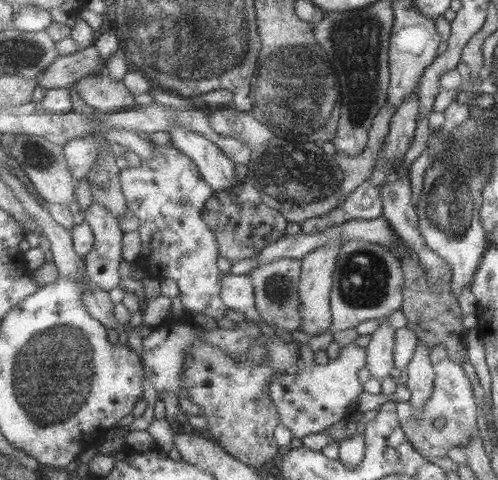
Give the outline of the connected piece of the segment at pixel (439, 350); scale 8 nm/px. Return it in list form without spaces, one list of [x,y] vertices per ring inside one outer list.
[[[444,345],[432,348],[431,361],[436,371],[436,390],[431,400],[425,406],[425,412],[421,418],[415,416],[415,408],[410,401],[398,403],[398,417],[401,426],[417,451],[421,451],[427,457],[447,457],[451,447],[466,449],[468,443],[478,436],[477,426],[477,401],[472,380],[461,363],[453,361]]]

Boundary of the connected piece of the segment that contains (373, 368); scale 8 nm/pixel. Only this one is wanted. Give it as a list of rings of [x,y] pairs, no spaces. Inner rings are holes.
[[[383,320],[382,325],[372,335],[372,342],[366,349],[368,351],[367,369],[371,377],[382,383],[389,377],[391,370],[396,368],[394,353],[396,348],[397,328]]]

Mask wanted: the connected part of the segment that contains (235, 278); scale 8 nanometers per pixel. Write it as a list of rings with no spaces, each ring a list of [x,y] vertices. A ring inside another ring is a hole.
[[[249,274],[226,275],[221,296],[229,309],[243,313],[246,319],[263,320],[256,306],[256,290]]]

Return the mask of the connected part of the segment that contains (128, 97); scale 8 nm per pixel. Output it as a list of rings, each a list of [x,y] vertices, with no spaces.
[[[89,75],[77,80],[73,86],[95,112],[114,114],[136,106],[134,94],[129,88],[121,80],[114,80],[107,75]]]

